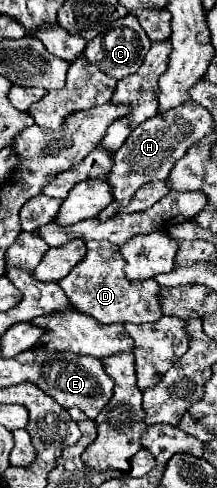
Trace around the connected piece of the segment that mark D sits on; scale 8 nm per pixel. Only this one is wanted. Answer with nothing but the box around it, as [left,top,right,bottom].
[59,241,161,323]

